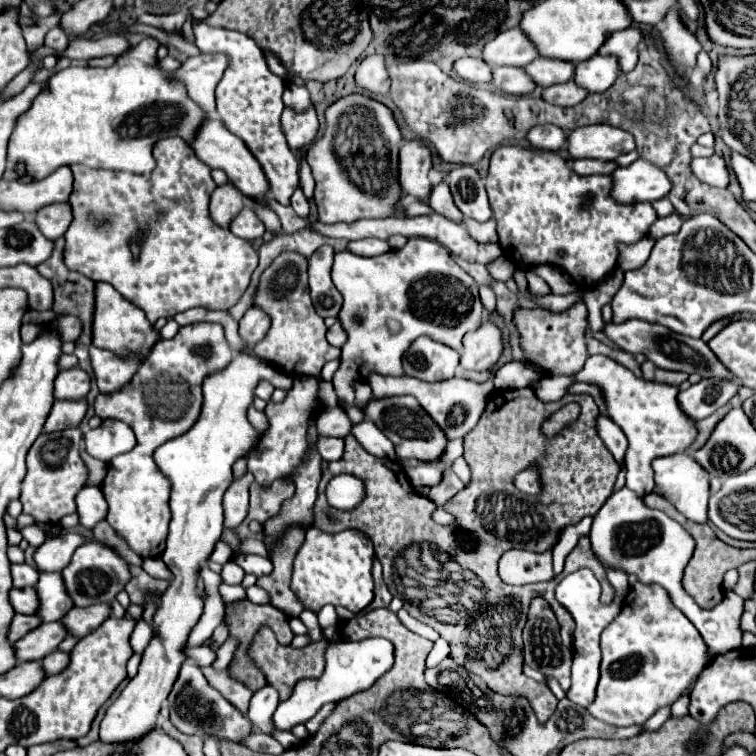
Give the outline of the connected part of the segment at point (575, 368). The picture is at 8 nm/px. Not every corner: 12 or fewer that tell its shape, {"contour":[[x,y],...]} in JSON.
{"contour":[[585,302],[517,308],[525,360],[575,376],[587,360]]}

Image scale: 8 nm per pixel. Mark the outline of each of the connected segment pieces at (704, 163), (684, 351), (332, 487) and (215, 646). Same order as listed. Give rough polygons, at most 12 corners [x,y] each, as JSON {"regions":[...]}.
{"regions":[[[717,154],[693,158],[691,172],[703,184],[727,188],[727,164]],[[627,320],[603,332],[663,370],[733,378],[701,338]],[[335,476],[327,502],[351,512],[365,500],[365,484],[357,476]],[[225,622],[217,626],[213,632],[211,650],[217,650],[227,640],[227,626]]]}

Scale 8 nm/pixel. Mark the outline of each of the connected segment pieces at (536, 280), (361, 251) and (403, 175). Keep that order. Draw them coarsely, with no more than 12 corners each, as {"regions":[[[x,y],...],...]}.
{"regions":[[[527,272],[527,282],[533,294],[549,294],[547,282],[533,272]],[[379,238],[349,242],[357,256],[379,256],[389,252],[389,244]],[[421,140],[399,150],[399,184],[427,200],[431,150]]]}

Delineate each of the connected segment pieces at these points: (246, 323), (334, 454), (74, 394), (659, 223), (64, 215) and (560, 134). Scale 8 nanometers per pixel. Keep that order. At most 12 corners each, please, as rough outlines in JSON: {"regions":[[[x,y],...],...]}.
{"regions":[[[249,308],[239,336],[253,348],[269,330],[269,316]],[[319,436],[317,452],[327,462],[342,458],[342,438]],[[81,368],[61,370],[55,400],[81,400],[89,376]],[[679,214],[657,218],[649,228],[653,238],[679,232],[683,220]],[[67,202],[35,212],[35,224],[47,240],[61,238],[69,226]],[[553,124],[533,126],[527,142],[535,150],[557,152],[565,132]]]}

